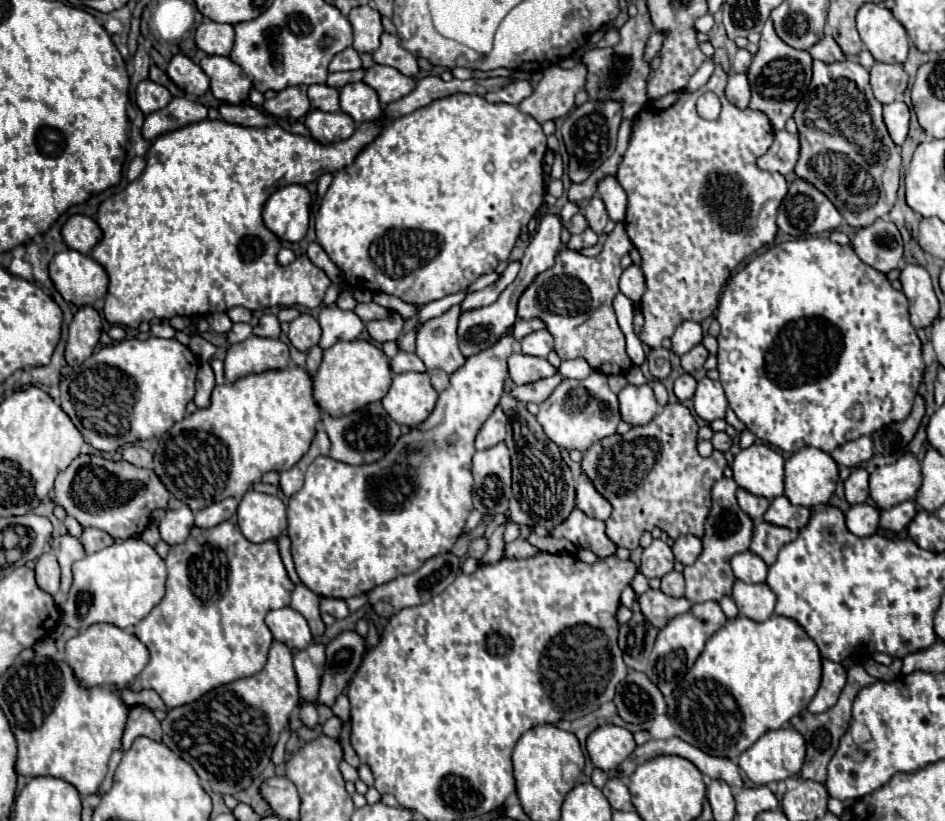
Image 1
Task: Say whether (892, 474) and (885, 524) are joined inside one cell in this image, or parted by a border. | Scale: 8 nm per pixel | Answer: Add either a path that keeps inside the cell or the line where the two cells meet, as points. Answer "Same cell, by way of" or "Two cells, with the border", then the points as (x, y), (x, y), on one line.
Two cells, with the border (879, 509), (889, 510), (894, 506), (898, 506), (898, 504), (902, 504), (902, 502), (914, 500)

